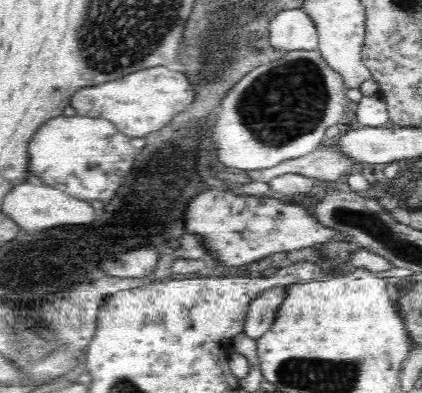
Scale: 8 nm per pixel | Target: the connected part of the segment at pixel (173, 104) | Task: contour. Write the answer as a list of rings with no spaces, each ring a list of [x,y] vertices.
[[[167,66],[140,69],[123,78],[75,91],[70,105],[85,117],[99,117],[115,124],[117,131],[133,137],[145,137],[165,127],[175,115],[189,109],[195,99],[195,89],[183,73],[175,73]]]

